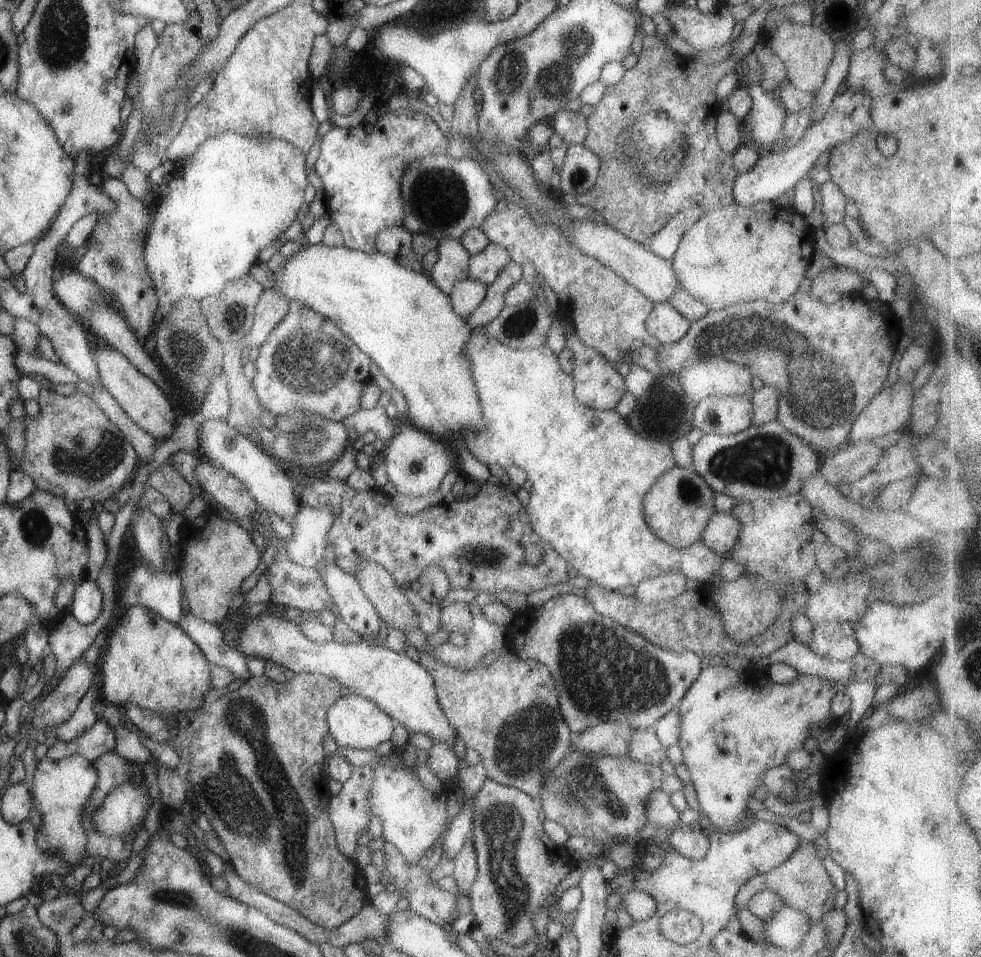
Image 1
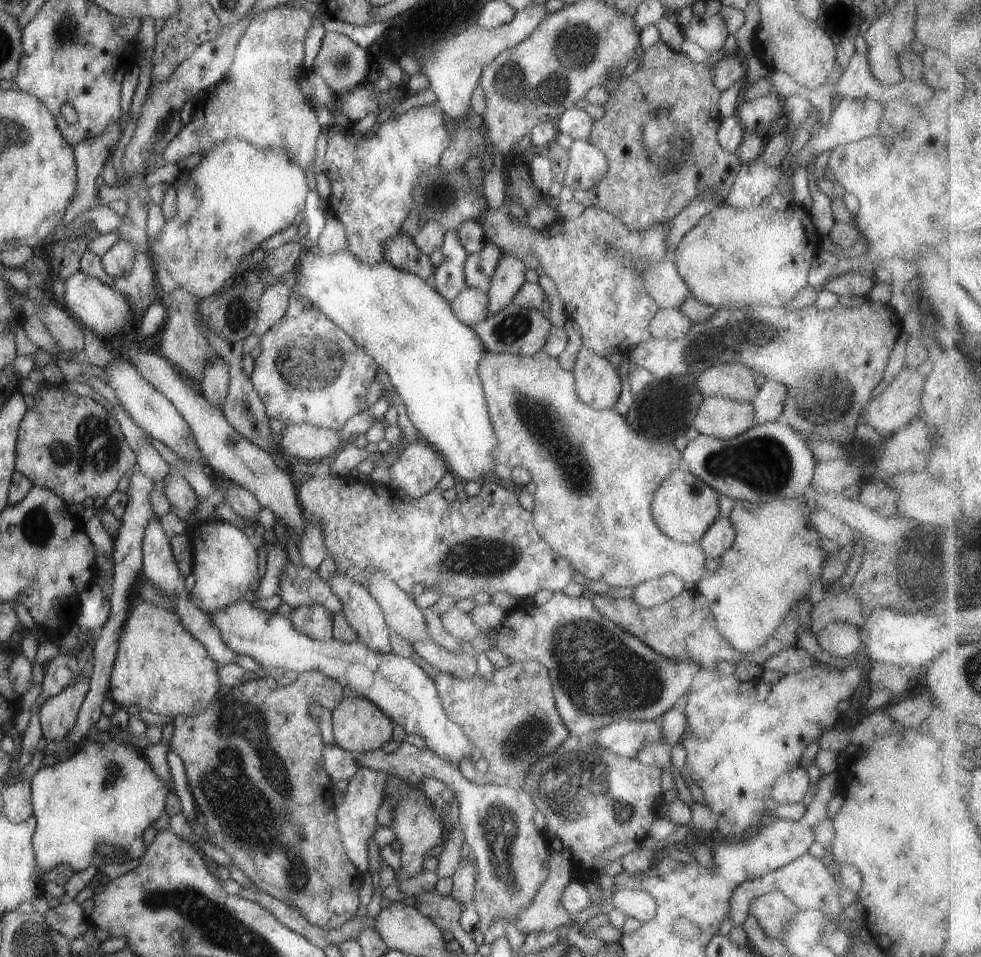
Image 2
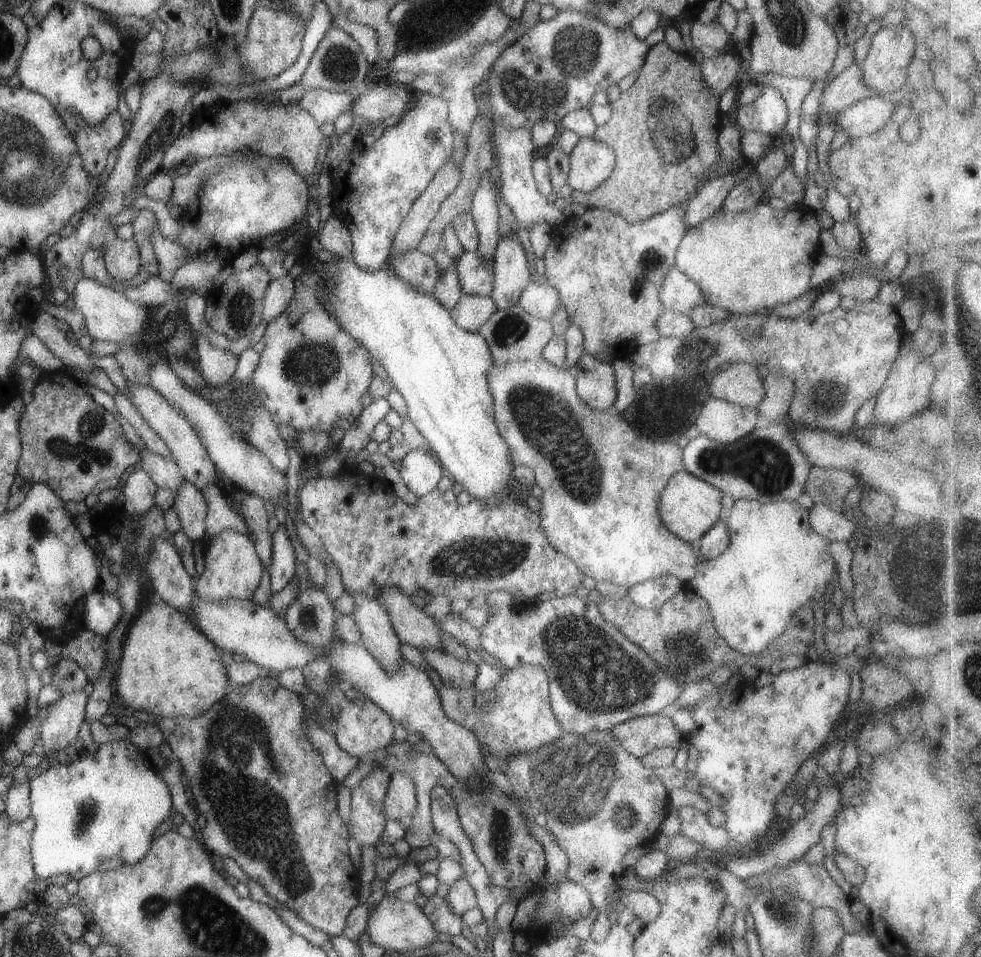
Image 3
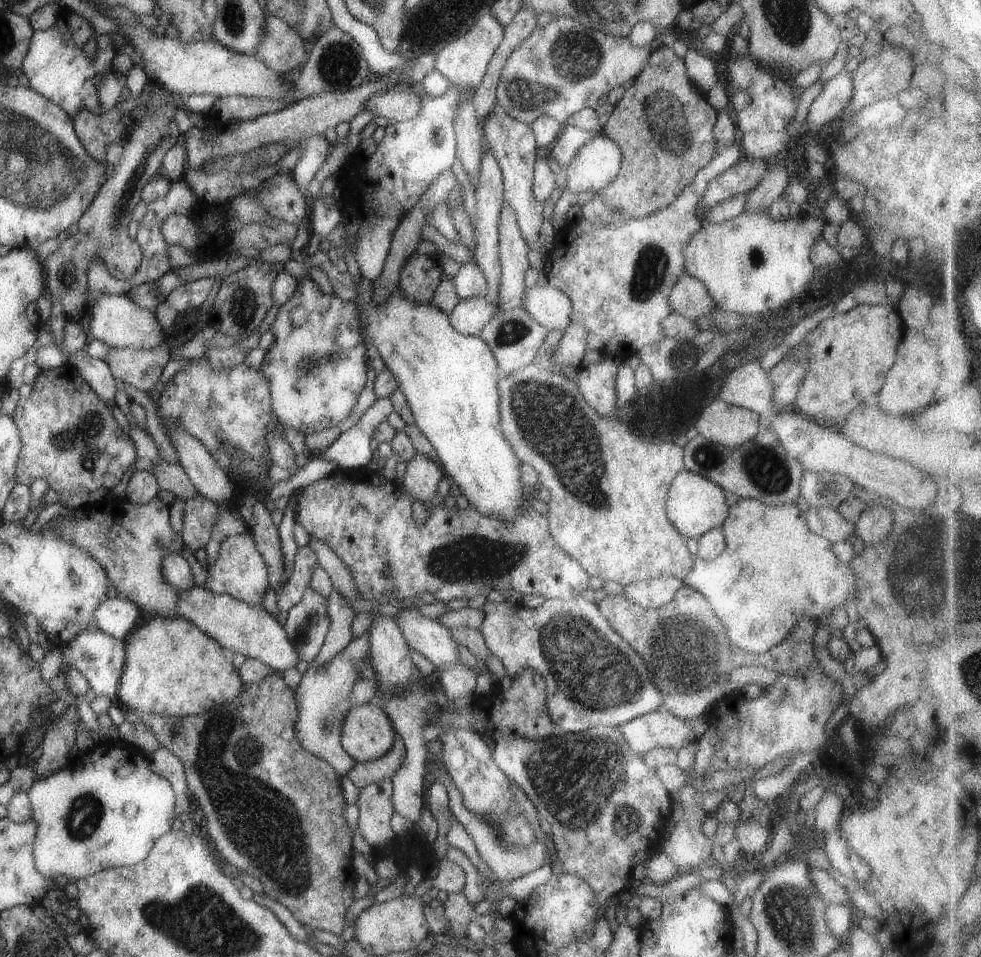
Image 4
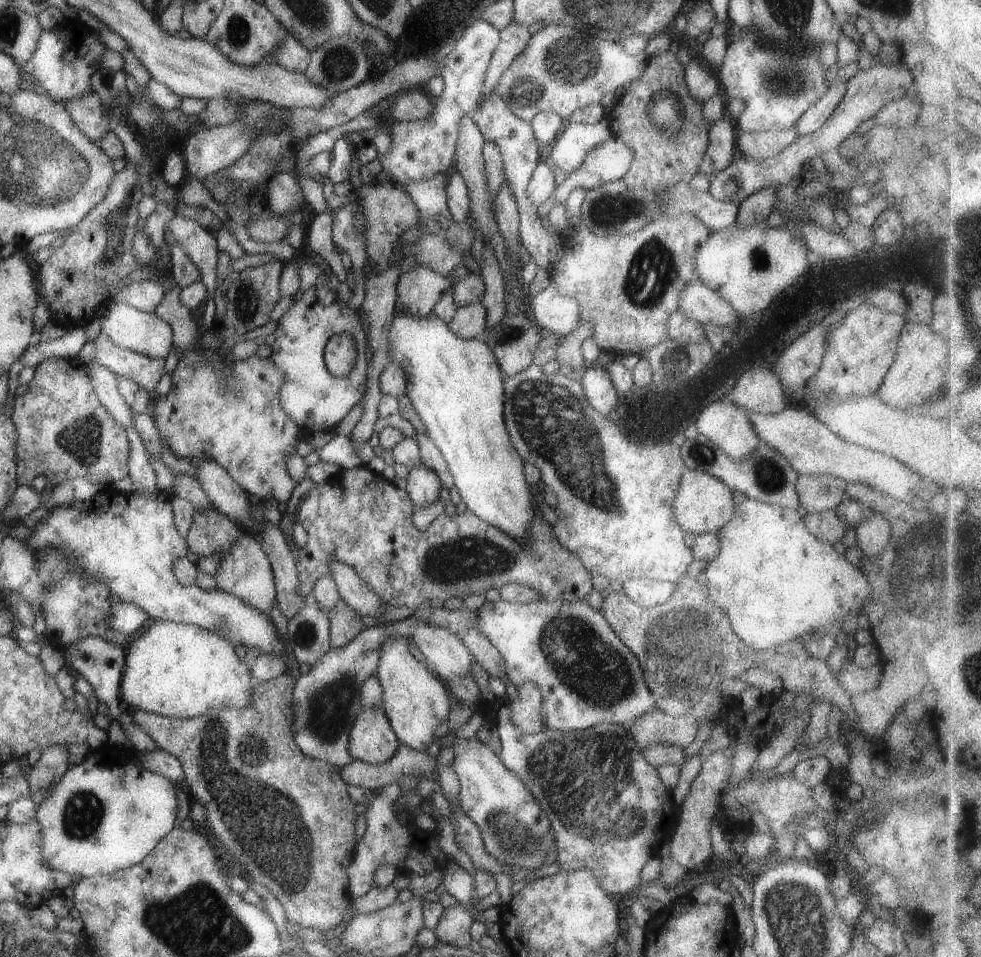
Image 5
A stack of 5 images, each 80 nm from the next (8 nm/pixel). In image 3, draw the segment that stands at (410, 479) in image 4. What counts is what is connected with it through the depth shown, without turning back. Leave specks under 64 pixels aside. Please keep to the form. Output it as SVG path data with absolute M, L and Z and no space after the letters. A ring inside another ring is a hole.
M419 449L407 452L401 459L398 470L403 486L416 498L435 489L443 474L442 466L434 455L429 451Z

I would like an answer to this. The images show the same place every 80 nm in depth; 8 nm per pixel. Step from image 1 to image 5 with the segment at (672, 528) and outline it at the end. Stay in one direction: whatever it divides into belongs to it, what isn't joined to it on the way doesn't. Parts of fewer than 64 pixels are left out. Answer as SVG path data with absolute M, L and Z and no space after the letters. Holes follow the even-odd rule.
M688 469L681 475L678 491L672 500L672 515L685 533L717 533L733 516L735 504L731 494L733 491L722 480L700 470Z

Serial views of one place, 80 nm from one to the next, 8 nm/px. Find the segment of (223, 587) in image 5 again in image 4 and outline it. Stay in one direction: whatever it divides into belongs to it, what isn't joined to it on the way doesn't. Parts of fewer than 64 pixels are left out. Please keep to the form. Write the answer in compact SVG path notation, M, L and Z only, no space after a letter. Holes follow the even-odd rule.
M249 534L227 535L222 540L215 564L206 570L203 588L216 595L229 595L244 603L261 606L261 598L267 592L269 583L265 563Z

